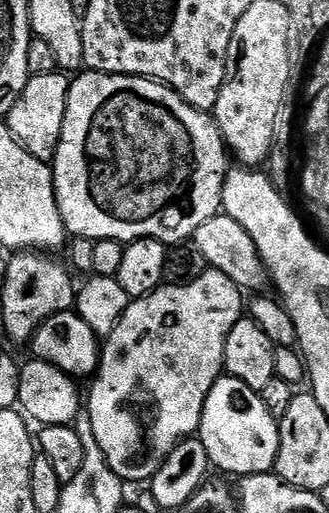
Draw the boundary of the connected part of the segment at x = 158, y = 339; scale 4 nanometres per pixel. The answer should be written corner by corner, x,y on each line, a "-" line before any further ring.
208,270
201,274
201,278
197,278
188,284
167,284
166,286
156,288
148,296
132,299
127,309
124,310
123,316
116,322
115,328
105,338
99,357
99,370
90,381
90,384
92,383
91,393
88,396
86,393
85,396
85,411
92,420
93,431
98,445
101,446
105,460
112,467
113,473
119,475
124,482
132,480
133,483
139,484
142,480
143,483
150,481
151,477
157,474
157,470
163,464
163,460
175,448
175,445
179,441
194,437
198,433
205,398
223,372
225,338
229,334
229,330
233,330
233,326
241,319
245,312
243,296
244,293
241,289
225,274
219,271

